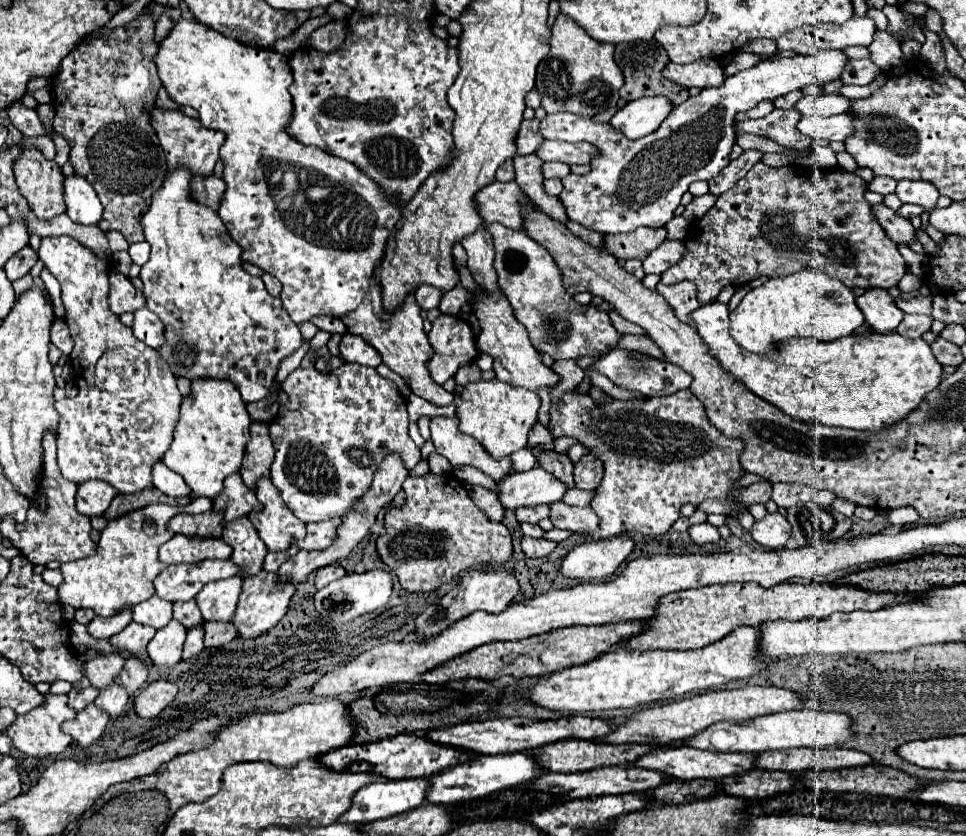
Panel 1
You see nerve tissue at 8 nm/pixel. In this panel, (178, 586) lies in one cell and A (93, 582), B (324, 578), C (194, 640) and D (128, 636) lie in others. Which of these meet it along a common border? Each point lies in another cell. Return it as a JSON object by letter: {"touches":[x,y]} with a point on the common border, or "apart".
{"A":{"touches":[155,578]},"B":"apart","C":"apart","D":"apart"}

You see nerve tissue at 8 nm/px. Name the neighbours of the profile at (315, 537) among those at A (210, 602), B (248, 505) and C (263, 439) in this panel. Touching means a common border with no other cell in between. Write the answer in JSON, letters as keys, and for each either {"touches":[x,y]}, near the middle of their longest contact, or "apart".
{"A":"apart","B":"apart","C":"apart"}

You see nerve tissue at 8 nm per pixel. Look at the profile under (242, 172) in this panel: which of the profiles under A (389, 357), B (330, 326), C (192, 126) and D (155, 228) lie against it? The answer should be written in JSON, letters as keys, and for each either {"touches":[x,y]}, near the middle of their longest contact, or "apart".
{"A":{"touches":[363,298]},"B":{"touches":[323,314]},"C":{"touches":[215,129]},"D":{"touches":[230,236]}}

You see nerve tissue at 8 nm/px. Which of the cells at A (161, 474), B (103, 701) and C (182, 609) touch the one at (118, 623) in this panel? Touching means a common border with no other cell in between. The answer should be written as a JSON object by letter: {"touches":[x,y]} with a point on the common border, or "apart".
{"A":"apart","B":"apart","C":"apart"}

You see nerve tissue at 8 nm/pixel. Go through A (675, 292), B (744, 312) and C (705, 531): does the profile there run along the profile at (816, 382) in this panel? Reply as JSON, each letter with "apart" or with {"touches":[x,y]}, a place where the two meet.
{"A":{"touches":[691,314]},"B":{"touches":[780,343]},"C":"apart"}

